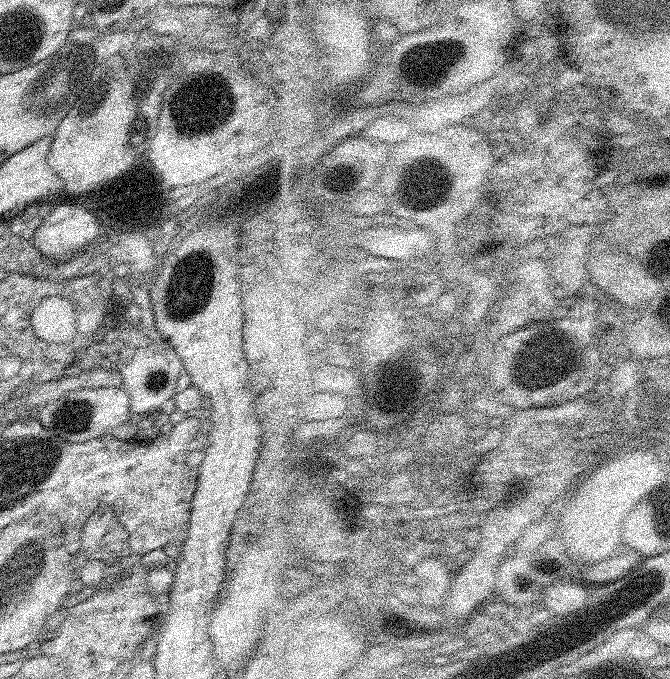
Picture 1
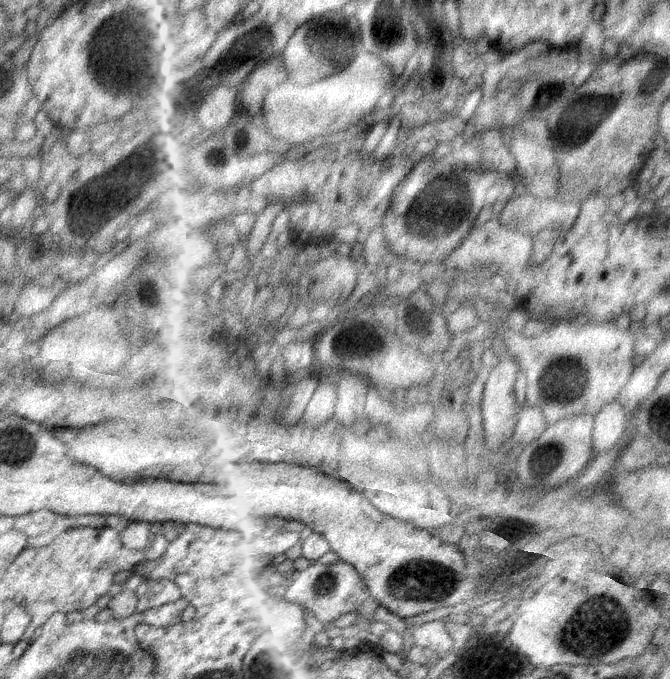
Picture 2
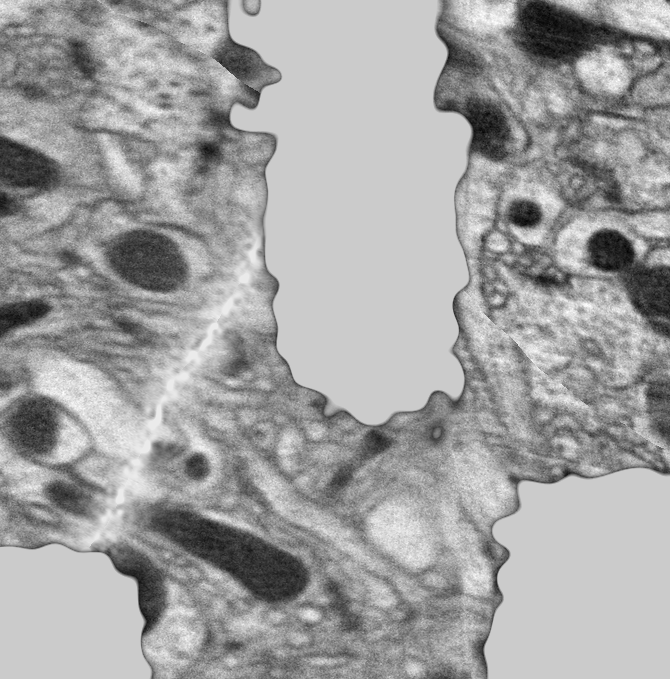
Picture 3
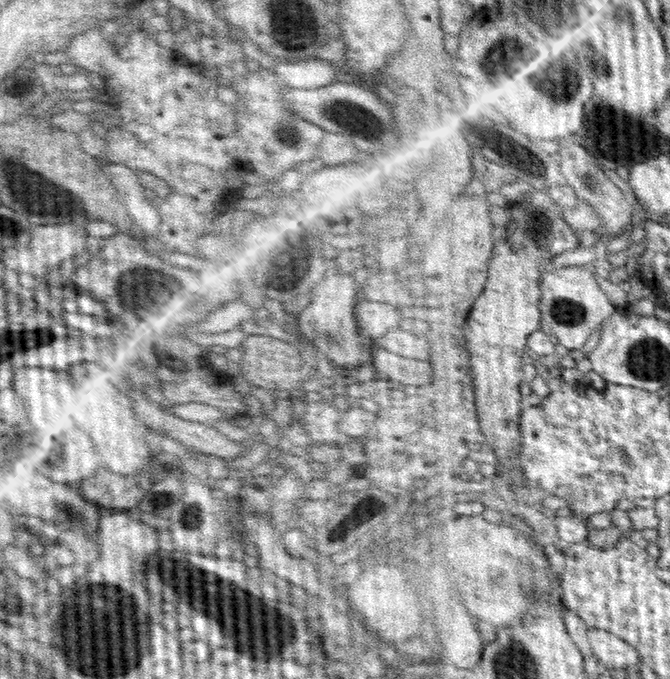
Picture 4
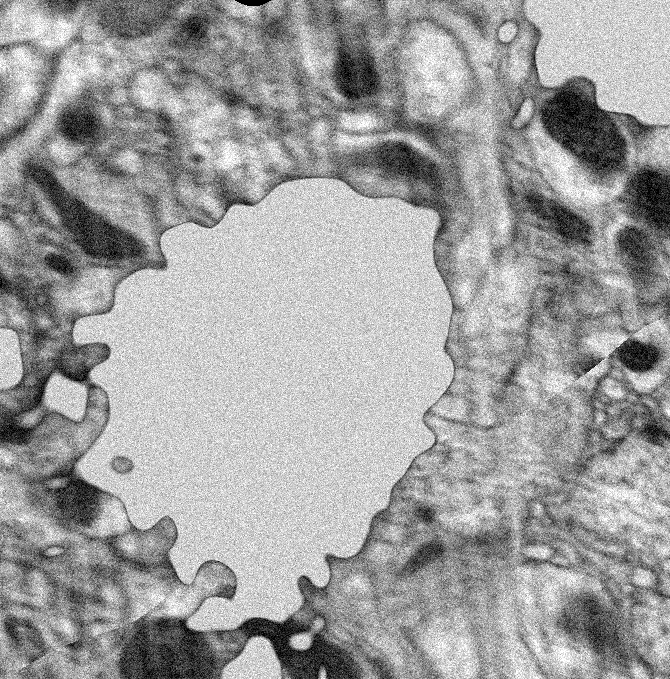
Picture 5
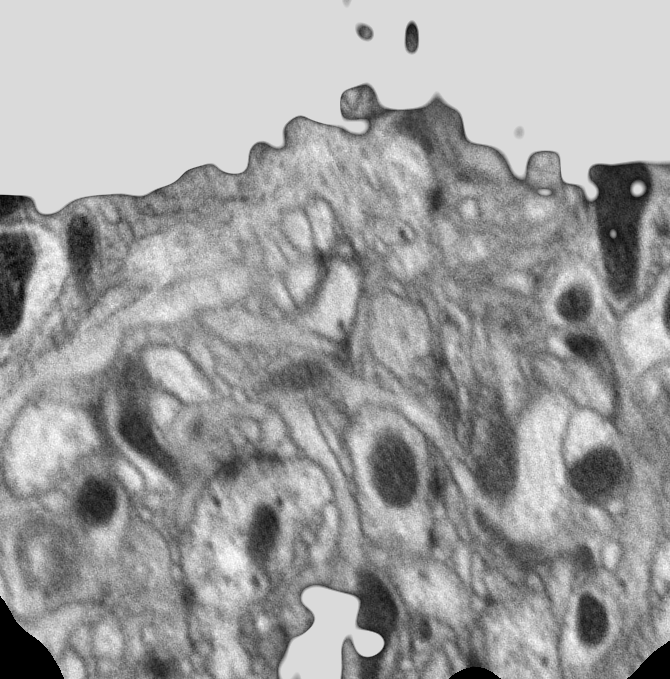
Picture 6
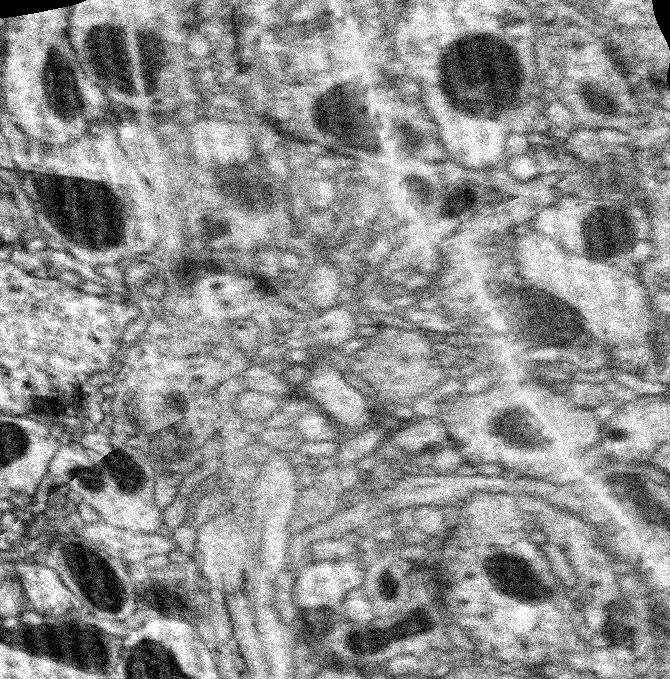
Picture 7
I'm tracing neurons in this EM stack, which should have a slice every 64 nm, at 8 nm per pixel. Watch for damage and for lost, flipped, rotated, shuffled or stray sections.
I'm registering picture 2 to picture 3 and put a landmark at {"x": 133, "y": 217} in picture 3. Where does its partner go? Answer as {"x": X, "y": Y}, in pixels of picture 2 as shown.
{"x": 487, "y": 207}

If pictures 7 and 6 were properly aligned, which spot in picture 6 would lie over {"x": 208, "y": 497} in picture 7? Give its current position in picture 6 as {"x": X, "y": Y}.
{"x": 191, "y": 227}

